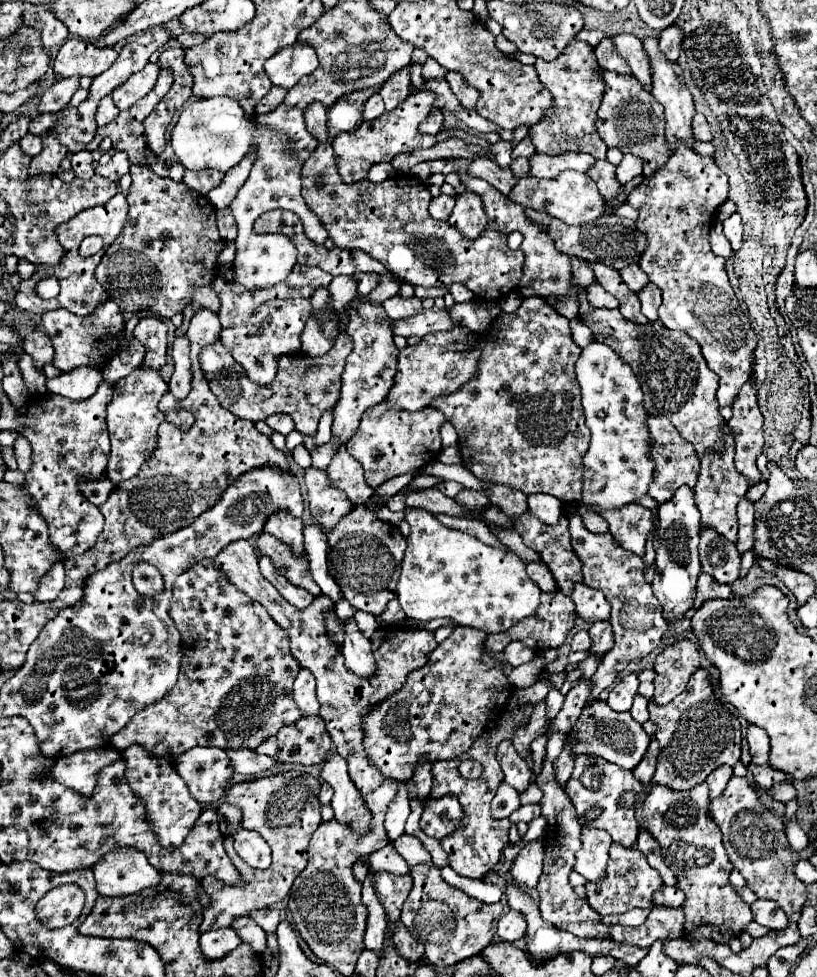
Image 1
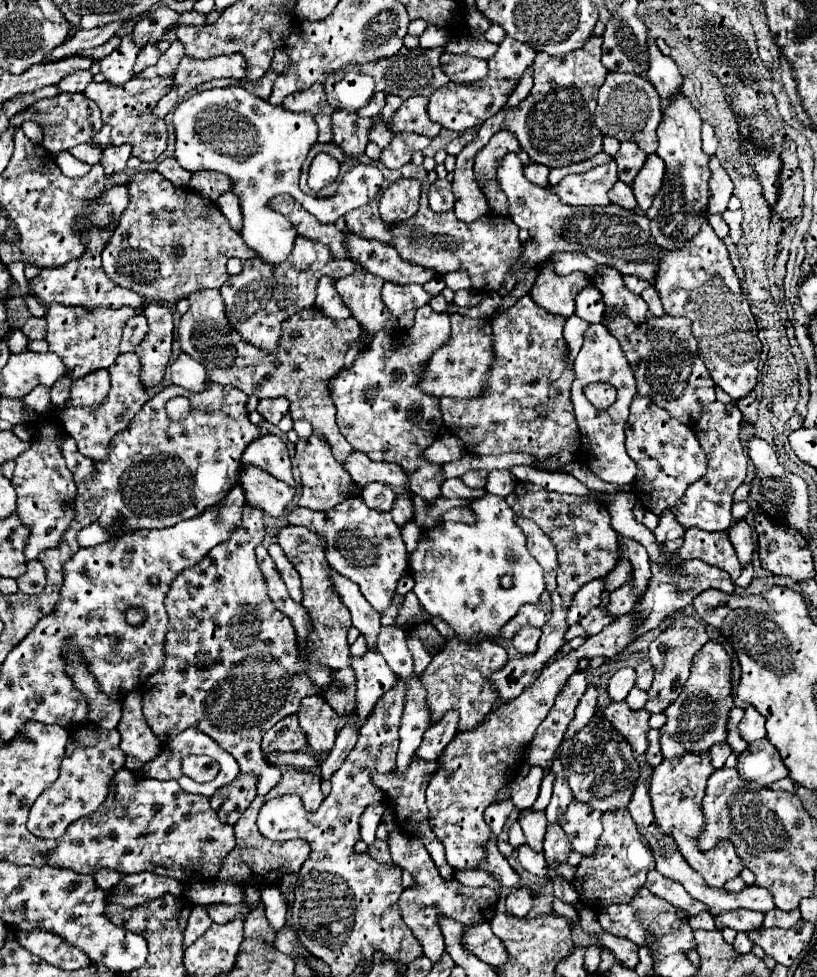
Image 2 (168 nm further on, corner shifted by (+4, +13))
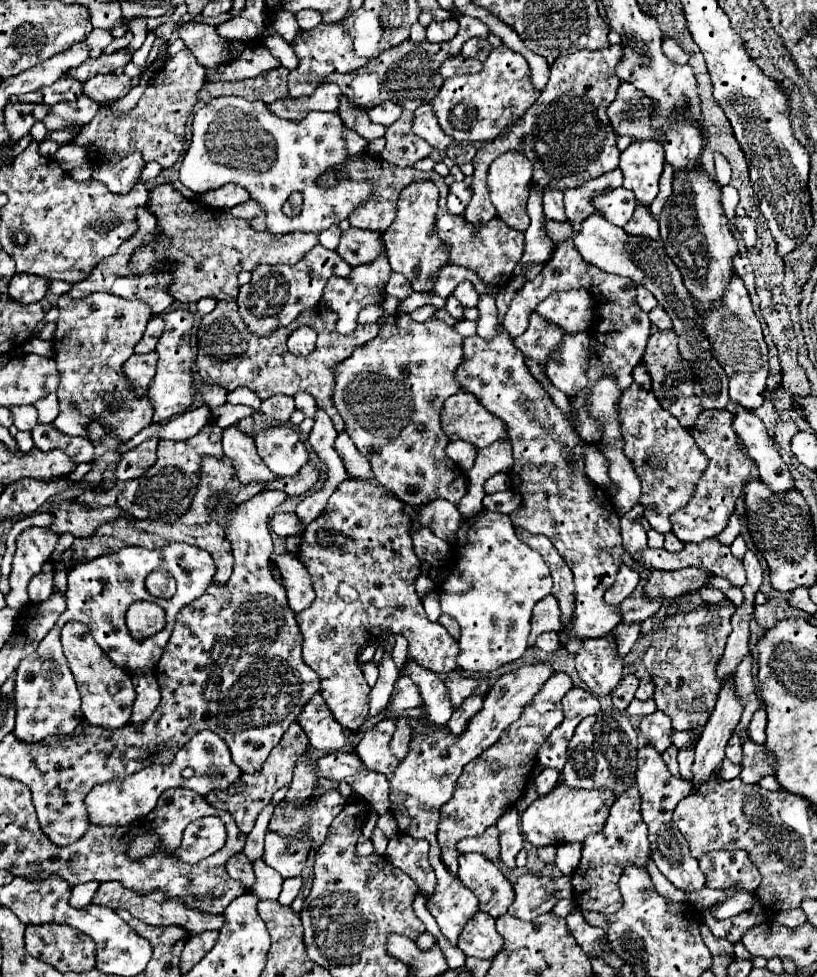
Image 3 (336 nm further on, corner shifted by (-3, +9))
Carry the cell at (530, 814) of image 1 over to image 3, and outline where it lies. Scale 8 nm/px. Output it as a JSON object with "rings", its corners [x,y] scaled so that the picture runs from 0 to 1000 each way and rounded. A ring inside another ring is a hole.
{"rings":[[[666,786],[656,796],[654,796],[654,807],[659,807],[659,813],[666,815],[671,813],[683,800],[688,798],[688,792],[678,786]]]}

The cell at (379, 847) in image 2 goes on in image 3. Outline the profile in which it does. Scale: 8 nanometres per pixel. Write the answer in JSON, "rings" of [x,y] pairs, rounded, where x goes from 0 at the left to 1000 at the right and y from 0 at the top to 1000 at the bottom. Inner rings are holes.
{"rings":[[[458,847],[458,852],[455,852],[455,864],[458,864],[458,868],[460,868],[460,874],[470,874],[470,870],[472,870],[472,864],[475,864],[475,858],[470,856],[470,852],[465,850],[465,847]]]}

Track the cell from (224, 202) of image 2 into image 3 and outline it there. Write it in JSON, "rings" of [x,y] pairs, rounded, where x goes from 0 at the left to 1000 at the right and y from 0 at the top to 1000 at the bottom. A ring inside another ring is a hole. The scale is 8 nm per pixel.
{"rings":[[[304,205],[304,207],[296,207],[291,211],[286,211],[282,215],[284,221],[291,221],[291,223],[299,223],[311,235],[326,235],[326,227],[321,227],[321,223],[326,223],[321,211],[311,205]]]}

